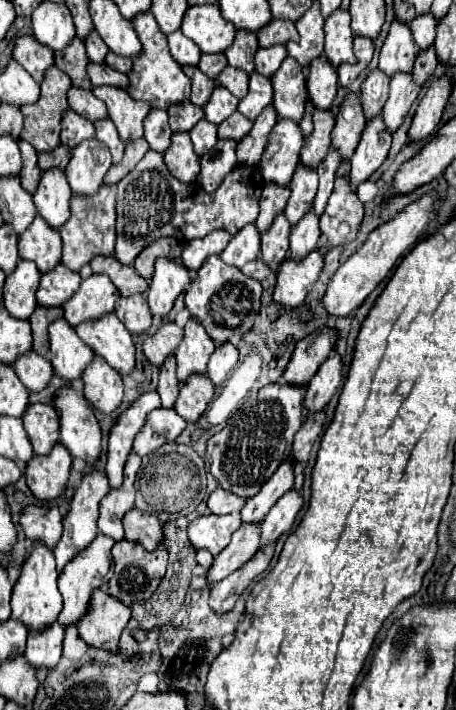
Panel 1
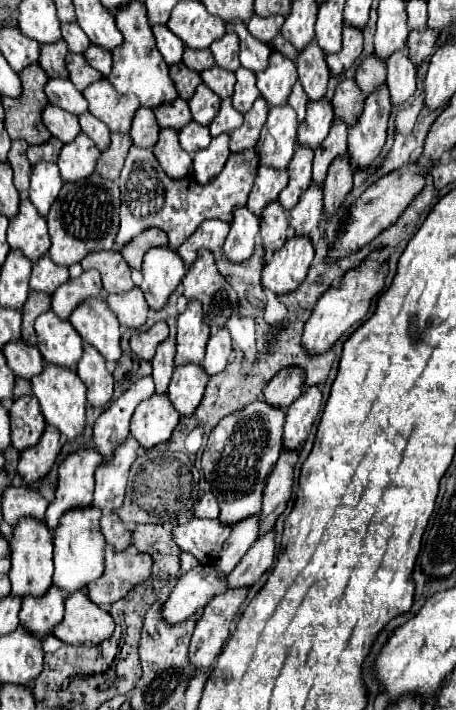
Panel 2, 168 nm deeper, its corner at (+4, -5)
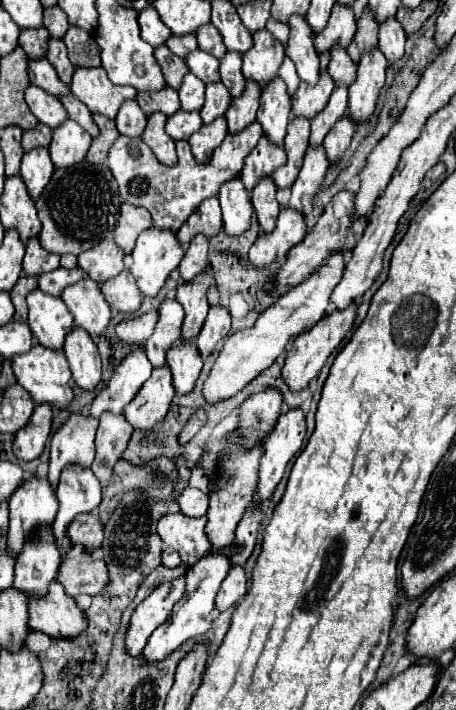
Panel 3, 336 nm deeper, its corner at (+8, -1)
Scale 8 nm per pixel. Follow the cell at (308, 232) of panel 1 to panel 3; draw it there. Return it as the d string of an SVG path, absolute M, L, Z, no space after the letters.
M319 146L319 148L307 148L303 168L301 168L301 172L299 172L293 188L291 188L291 200L287 202L285 208L293 208L297 212L303 212L301 198L303 196L315 198L315 194L323 186L327 170L329 170L329 162L325 158L323 146Z

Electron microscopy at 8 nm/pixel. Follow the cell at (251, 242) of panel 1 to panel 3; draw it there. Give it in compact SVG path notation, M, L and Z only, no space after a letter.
M235 178L233 182L225 182L225 186L221 186L219 202L221 202L221 210L223 210L225 234L231 238L241 236L251 226L253 206L251 206L251 198L249 198L245 186L241 186L239 178Z

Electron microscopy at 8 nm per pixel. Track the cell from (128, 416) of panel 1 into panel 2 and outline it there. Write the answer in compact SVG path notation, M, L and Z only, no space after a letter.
M151 376L139 378L129 386L127 392L121 394L109 408L97 418L93 426L93 446L101 452L101 456L109 456L129 434L129 420L139 406L141 400L149 398L155 392L155 384Z

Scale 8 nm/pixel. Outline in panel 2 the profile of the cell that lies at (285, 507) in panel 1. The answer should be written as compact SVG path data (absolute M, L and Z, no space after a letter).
M269 532L263 538L255 540L255 544L245 554L245 558L227 576L227 588L253 586L261 578L261 574L273 564L273 558L275 558L275 542L273 540L275 540L275 532Z

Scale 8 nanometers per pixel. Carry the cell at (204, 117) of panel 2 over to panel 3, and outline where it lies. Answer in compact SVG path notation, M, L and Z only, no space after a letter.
M189 72L179 90L179 100L181 100L181 110L187 112L201 110L201 106L205 104L205 84L195 74Z

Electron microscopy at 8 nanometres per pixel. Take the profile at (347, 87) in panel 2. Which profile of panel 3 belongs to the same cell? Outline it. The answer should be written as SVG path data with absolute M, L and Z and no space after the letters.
M333 50L329 62L329 74L335 86L351 86L357 80L357 64L345 50Z

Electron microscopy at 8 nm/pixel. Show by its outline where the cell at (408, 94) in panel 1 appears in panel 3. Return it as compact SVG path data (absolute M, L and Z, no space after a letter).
M393 18L393 22L385 22L385 26L379 26L379 50L385 54L389 66L395 66L405 56L405 32L401 24Z

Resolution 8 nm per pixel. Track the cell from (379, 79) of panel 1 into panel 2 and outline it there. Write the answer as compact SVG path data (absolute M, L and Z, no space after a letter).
M369 54L355 72L355 80L363 92L371 92L385 82L385 62L375 54Z

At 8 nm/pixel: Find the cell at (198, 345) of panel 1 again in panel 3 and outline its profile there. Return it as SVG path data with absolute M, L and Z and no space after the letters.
M201 274L201 278L193 278L193 282L185 282L177 288L177 302L185 310L185 320L181 326L181 340L195 340L201 332L201 326L207 318L209 304L205 298L207 288L213 284L213 274Z

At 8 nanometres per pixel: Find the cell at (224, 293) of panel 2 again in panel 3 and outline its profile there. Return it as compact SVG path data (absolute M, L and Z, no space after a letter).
M197 236L193 238L191 246L187 248L185 258L181 260L181 266L177 268L181 278L185 282L191 282L195 276L203 274L209 270L209 260L207 260L207 238L205 236Z

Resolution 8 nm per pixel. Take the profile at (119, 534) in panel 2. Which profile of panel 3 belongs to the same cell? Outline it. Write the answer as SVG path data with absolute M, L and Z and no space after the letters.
M93 510L89 514L79 514L73 520L73 526L69 526L69 538L75 544L83 544L87 550L101 548L105 532L103 532L103 522L99 518L99 512Z

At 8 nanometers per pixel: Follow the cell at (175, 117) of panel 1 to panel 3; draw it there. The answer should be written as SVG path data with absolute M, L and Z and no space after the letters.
M169 86L165 90L161 90L161 92L149 92L149 94L139 92L135 100L139 102L139 106L143 108L143 112L147 116L153 114L153 112L163 112L165 116L173 116L181 106L177 90L173 90Z

